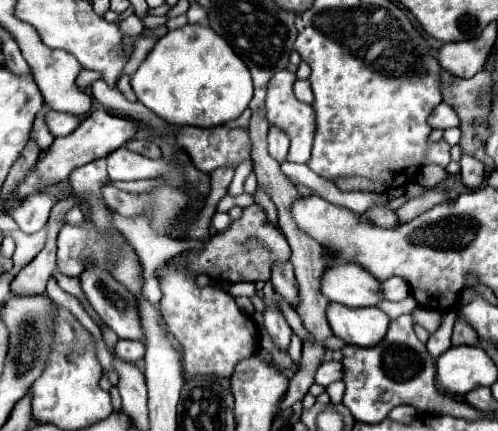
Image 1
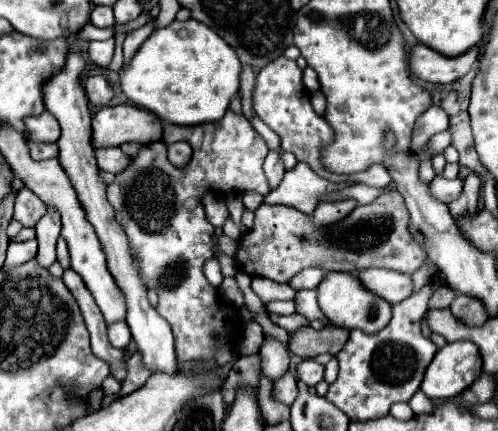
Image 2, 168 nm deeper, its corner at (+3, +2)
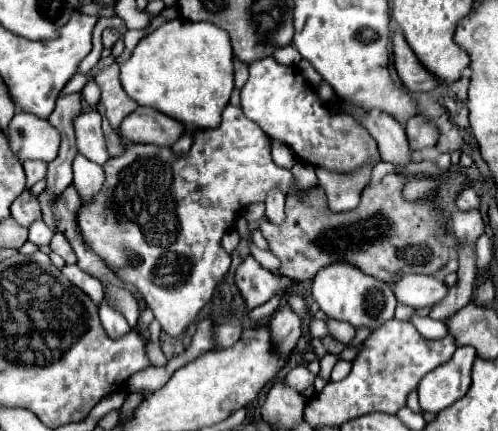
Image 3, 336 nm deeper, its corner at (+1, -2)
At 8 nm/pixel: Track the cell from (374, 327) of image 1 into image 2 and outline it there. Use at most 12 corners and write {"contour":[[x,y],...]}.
{"contour":[[328,272],[316,288],[324,316],[366,334],[390,320],[390,304],[354,274]]}

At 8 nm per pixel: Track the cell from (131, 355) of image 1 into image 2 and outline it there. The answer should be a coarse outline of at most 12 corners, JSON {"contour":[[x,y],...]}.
{"contour":[[108,324],[114,348],[126,348],[132,340],[128,324]]}

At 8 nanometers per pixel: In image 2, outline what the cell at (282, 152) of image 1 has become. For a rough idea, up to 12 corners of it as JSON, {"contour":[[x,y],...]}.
{"contour":[[278,152],[266,156],[264,172],[272,190],[284,176]]}

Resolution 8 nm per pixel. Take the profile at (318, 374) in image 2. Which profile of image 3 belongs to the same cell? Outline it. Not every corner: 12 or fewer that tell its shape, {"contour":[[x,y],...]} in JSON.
{"contour":[[296,366],[286,380],[298,392],[314,384],[314,376],[306,366]]}

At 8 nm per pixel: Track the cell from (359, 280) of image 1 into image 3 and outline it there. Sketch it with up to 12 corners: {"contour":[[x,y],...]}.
{"contour":[[404,274],[392,282],[400,304],[434,306],[446,296],[442,280]]}

